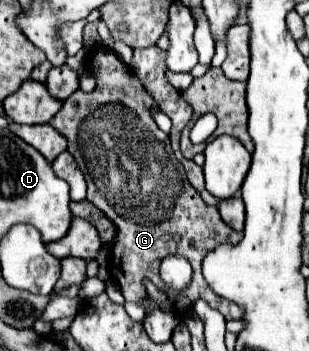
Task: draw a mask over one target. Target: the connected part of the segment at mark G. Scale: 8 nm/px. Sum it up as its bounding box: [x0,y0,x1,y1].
[49,47,243,319]

